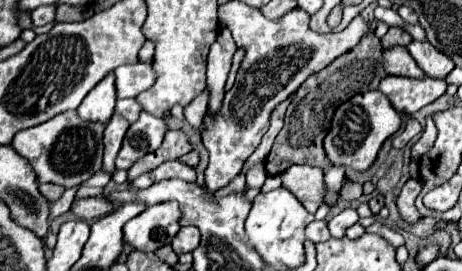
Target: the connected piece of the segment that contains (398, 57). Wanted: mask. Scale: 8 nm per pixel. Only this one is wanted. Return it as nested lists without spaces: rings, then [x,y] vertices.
[[[395,46],[391,50],[385,50],[383,58],[385,58],[385,70],[391,76],[425,78],[425,72],[421,72],[421,68],[415,64],[415,60],[411,58],[411,54],[403,46]]]

